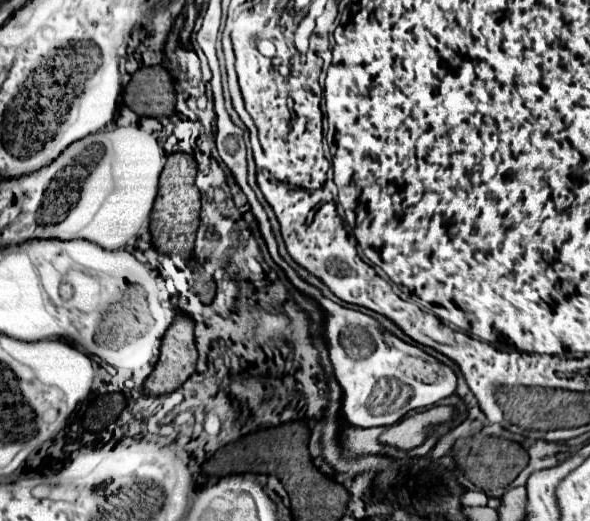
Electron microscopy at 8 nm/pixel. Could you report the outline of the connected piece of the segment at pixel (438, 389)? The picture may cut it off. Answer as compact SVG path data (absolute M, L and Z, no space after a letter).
M412 380L412 410L422 408L422 406L430 406L436 404L442 398L448 398L450 394L454 394L454 386L456 384L426 384L426 382L418 382Z

